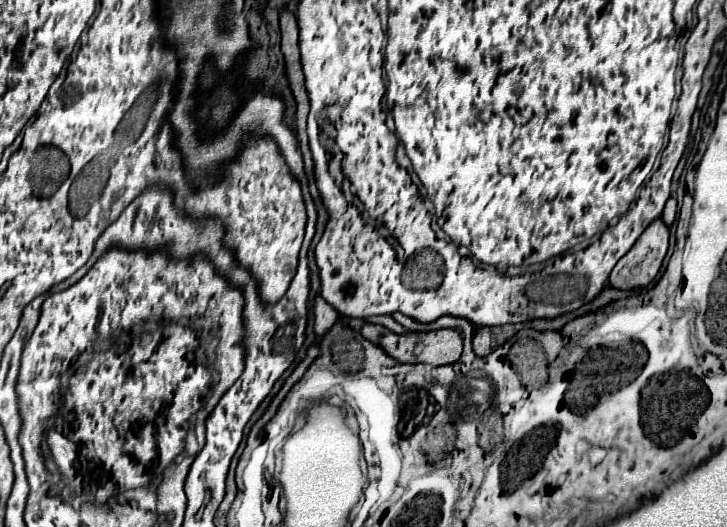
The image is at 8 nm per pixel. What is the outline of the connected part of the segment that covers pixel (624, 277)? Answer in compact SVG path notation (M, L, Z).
M654 219L638 237L638 243L616 263L610 273L610 285L618 289L632 289L648 285L668 251L668 227L662 219Z

